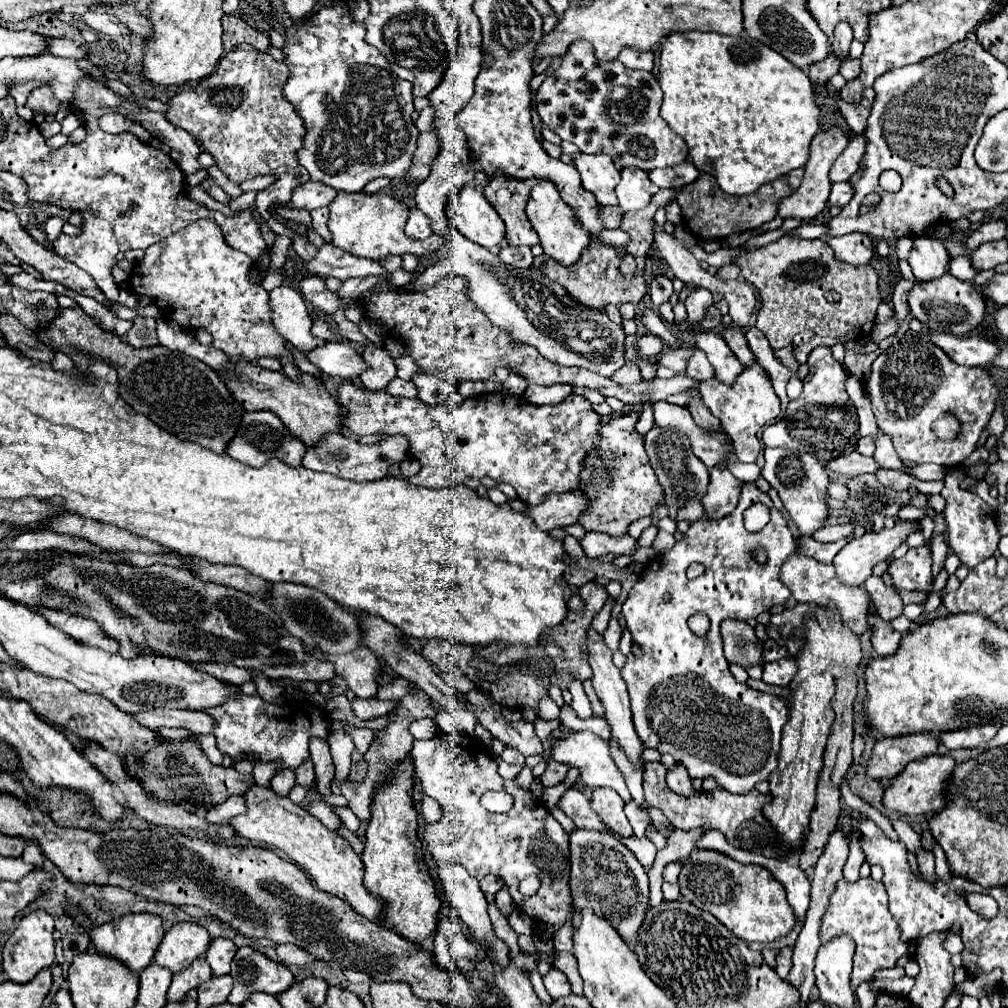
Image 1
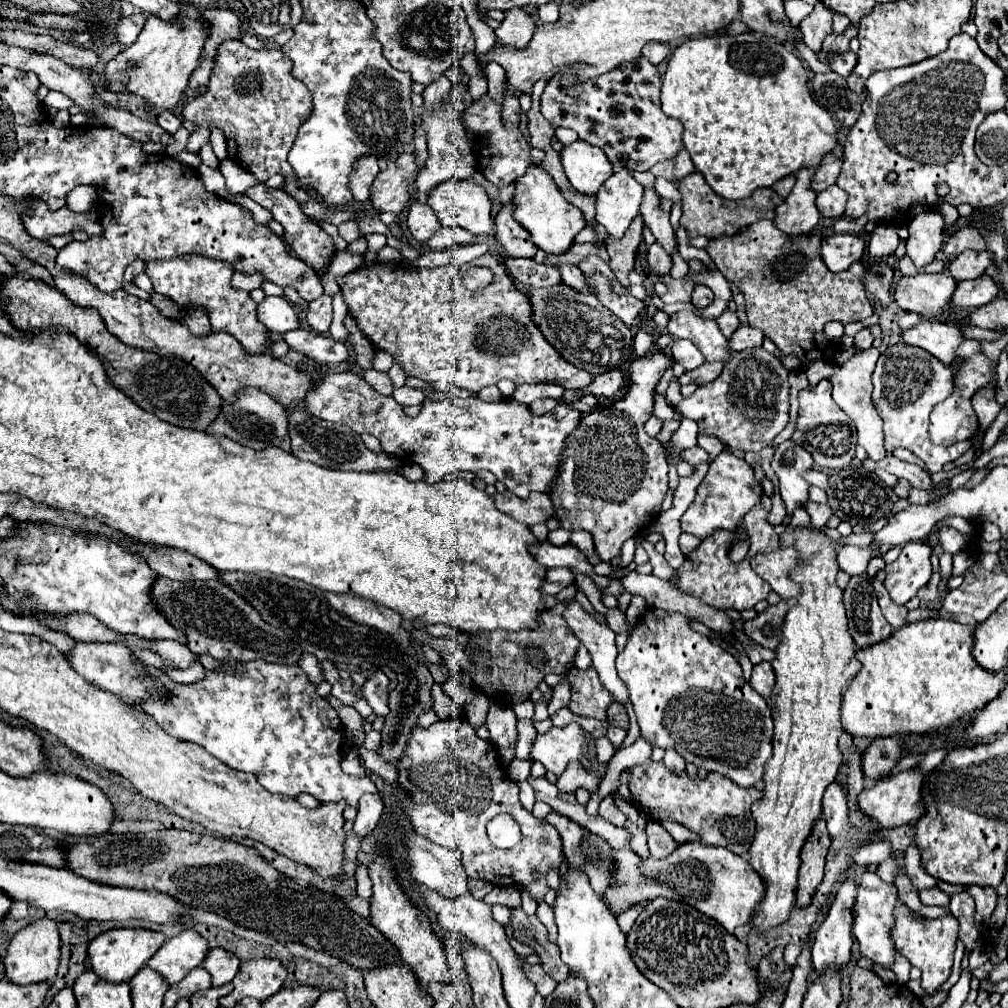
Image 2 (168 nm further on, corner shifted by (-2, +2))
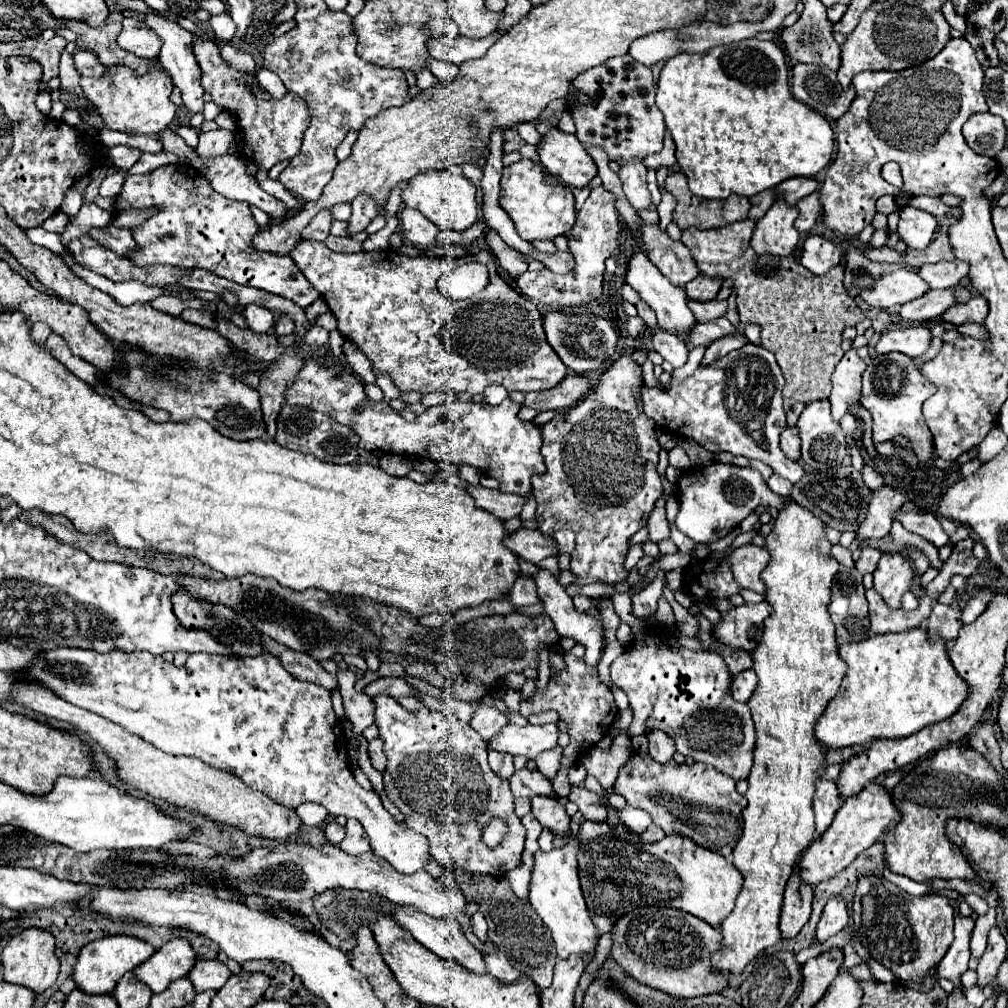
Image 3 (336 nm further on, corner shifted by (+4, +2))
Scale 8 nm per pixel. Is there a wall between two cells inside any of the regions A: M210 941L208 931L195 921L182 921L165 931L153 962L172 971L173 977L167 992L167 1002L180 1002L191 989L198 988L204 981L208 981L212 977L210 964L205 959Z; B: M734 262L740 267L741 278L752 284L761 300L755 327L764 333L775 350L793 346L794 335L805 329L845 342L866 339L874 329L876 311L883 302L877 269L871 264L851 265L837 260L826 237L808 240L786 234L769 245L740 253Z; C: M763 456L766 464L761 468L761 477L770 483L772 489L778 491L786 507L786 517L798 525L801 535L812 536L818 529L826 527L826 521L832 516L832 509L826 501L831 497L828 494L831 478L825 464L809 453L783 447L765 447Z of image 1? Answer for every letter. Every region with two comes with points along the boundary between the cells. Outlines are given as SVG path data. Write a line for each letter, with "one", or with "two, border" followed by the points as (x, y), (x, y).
A: two, border (204, 956), (198, 956), (185, 968), (173, 974)
B: one
C: one

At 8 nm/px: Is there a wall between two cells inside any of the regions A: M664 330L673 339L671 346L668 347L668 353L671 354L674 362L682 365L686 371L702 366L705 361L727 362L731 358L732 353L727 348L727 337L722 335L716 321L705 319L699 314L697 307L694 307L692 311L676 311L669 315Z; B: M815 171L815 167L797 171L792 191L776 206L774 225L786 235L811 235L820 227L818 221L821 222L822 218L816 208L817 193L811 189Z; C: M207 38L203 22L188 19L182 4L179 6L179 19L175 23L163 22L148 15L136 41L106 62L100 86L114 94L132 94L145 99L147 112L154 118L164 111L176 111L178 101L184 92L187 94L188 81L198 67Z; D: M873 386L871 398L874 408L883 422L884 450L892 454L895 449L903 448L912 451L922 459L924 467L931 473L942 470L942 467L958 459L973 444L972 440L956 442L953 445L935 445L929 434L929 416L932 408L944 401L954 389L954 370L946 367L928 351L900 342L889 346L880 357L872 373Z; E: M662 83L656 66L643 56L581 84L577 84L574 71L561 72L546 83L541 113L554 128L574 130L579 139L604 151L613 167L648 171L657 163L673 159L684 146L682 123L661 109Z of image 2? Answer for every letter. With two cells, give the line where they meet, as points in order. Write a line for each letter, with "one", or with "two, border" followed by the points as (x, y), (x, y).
A: two, border (673, 340), (675, 338), (687, 338), (705, 360)
B: one
C: one
D: one
E: one

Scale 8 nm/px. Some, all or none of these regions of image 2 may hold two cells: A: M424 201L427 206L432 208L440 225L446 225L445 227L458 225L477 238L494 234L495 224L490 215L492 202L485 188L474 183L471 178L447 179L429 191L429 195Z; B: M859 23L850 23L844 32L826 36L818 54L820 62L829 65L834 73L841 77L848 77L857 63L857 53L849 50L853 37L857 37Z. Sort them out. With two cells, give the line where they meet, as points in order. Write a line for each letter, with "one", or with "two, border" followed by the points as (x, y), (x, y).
A: one
B: two, border (848, 50), (832, 50), (828, 54), (828, 64)

